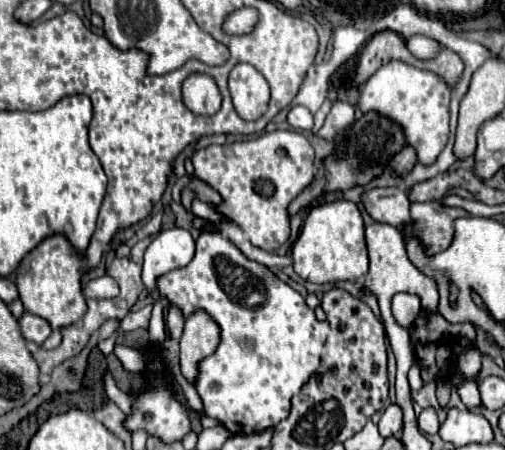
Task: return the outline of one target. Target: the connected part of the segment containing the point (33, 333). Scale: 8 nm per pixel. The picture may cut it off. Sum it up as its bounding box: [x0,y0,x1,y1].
[19,313,51,345]

